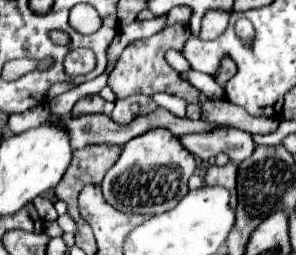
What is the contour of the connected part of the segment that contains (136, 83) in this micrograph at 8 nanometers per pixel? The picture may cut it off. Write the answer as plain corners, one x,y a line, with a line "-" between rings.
177,22
177,24
171,24
171,26
163,28
155,36
149,36
149,38
141,38
141,40
131,42
123,50
123,54
121,54
117,66
113,68
113,72
109,74
109,88
115,92
117,98
127,98
127,96
133,96
133,94
153,96
157,92
165,92
165,94
171,94
171,96
179,96
179,98
183,98
187,102
203,104
207,100
207,96
201,90
197,90
195,86
191,86
187,80
183,80
181,74
177,70
173,70
167,64
167,60
165,60
165,52
167,50
181,52
189,36
191,36
189,26

